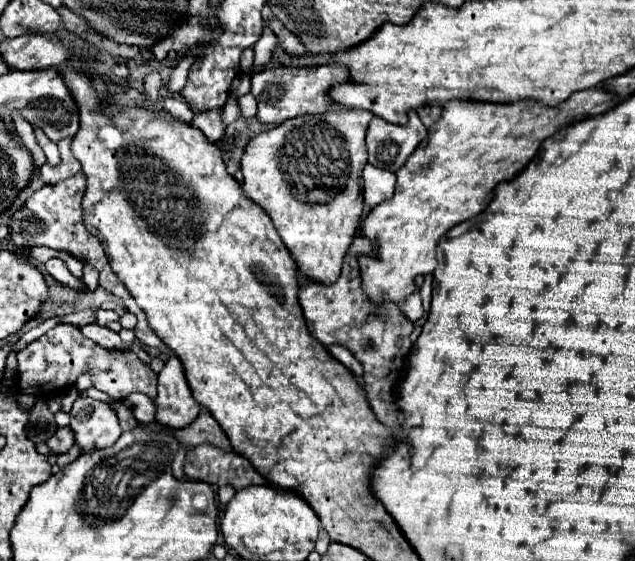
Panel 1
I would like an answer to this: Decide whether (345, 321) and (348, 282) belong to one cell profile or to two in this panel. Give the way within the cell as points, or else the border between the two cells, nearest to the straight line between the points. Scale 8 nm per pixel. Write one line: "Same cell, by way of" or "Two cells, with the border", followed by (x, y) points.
Same cell, by way of (338, 300)

